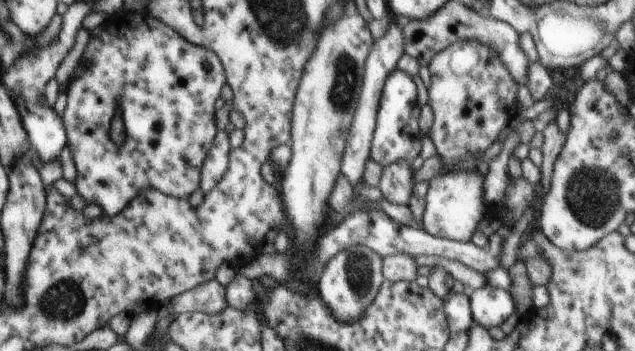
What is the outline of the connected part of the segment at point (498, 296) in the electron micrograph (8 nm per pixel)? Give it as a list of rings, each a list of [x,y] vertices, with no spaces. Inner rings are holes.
[[[485,285],[472,289],[468,296],[474,323],[486,329],[500,326],[516,311],[511,292],[504,288]]]

